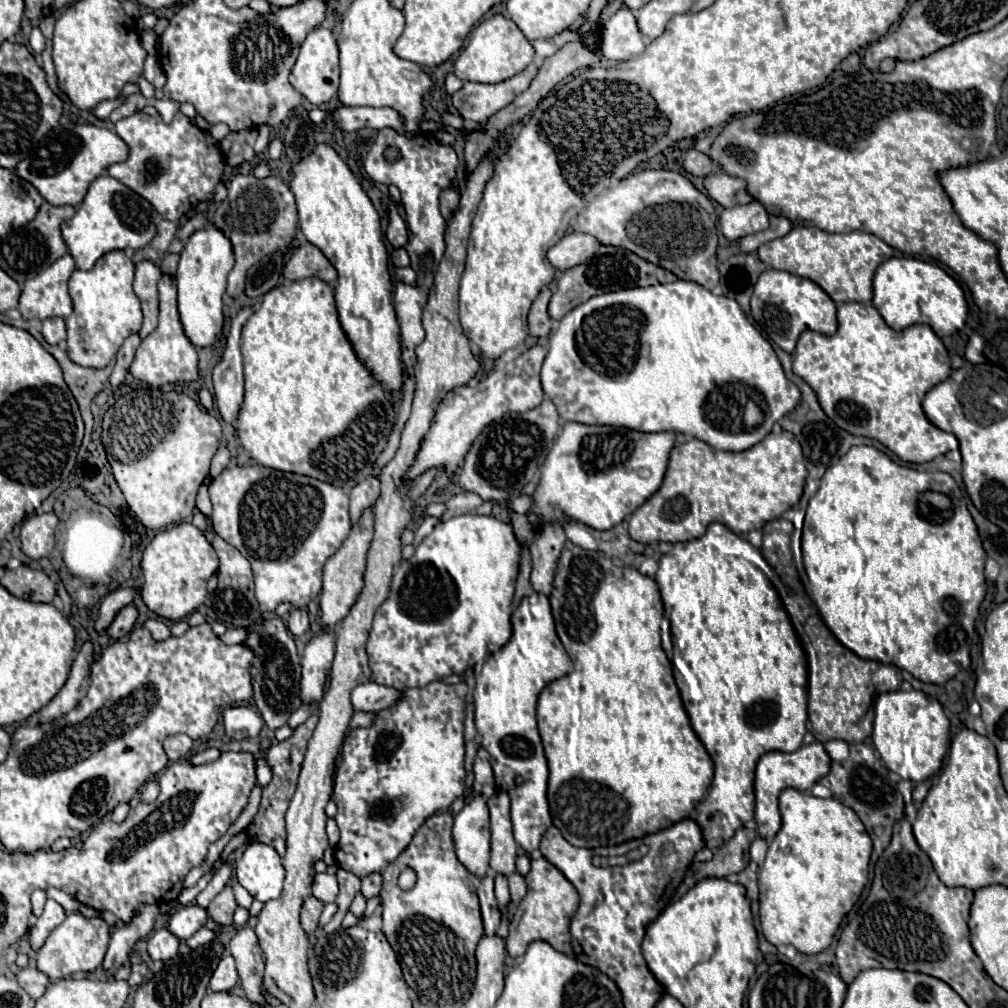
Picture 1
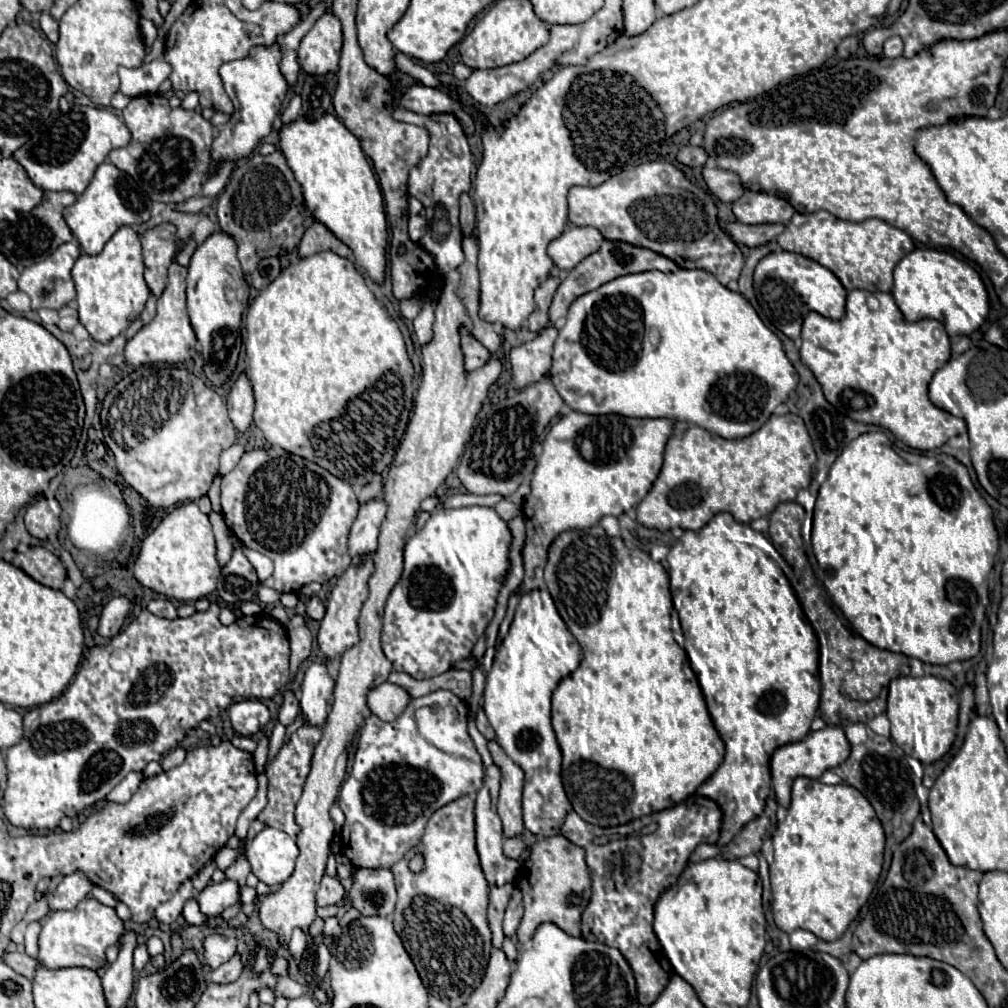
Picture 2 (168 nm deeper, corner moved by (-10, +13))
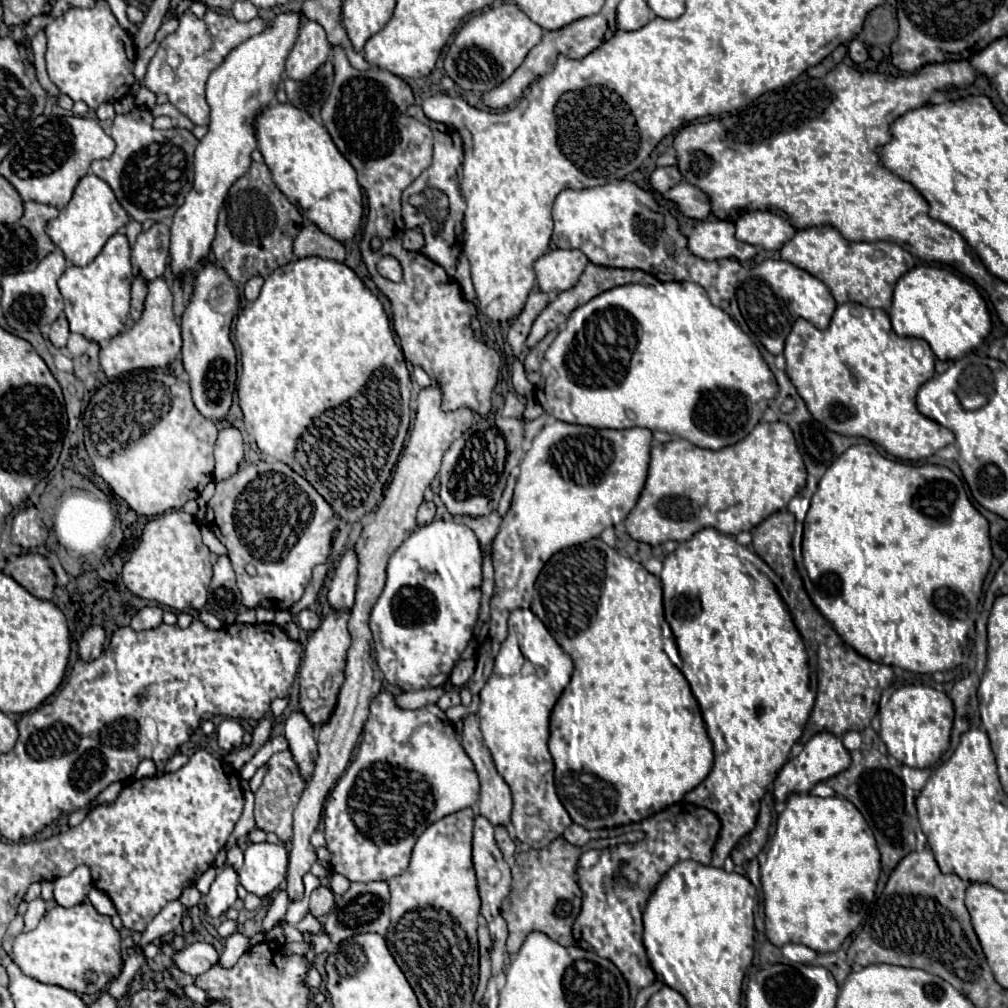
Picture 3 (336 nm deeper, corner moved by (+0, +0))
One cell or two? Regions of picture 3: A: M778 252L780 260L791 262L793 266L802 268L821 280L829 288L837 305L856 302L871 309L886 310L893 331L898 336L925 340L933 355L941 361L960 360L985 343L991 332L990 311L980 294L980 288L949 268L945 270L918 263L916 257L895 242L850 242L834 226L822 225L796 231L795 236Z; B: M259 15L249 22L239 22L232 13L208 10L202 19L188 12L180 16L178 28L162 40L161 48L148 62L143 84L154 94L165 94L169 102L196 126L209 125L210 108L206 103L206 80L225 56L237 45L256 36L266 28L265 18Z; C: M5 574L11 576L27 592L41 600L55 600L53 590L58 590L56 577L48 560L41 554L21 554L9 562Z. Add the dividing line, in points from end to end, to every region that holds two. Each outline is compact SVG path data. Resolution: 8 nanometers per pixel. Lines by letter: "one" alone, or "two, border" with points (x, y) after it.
A: two, border (918, 263), (895, 283), (891, 304), (887, 312)
B: one
C: one

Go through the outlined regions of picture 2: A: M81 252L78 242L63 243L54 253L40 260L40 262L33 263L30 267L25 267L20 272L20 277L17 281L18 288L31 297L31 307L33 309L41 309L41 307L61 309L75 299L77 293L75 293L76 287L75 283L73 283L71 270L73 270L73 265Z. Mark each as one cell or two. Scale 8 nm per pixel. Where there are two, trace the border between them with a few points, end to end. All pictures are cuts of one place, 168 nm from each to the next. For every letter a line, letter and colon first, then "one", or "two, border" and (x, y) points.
A: one

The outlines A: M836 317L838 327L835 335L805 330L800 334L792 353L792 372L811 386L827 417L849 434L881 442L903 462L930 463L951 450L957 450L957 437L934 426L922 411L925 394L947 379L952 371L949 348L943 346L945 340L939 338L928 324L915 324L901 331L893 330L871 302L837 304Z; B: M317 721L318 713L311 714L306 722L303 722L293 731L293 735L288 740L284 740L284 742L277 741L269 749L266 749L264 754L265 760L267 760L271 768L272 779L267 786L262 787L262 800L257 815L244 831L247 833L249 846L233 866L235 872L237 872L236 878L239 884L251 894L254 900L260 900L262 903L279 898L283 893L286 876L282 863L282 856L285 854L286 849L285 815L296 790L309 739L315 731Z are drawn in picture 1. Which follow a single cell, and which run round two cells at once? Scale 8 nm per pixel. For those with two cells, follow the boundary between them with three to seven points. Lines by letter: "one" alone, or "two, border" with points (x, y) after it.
A: one
B: two, border (249, 842), (260, 841), (266, 843), (281, 857)

